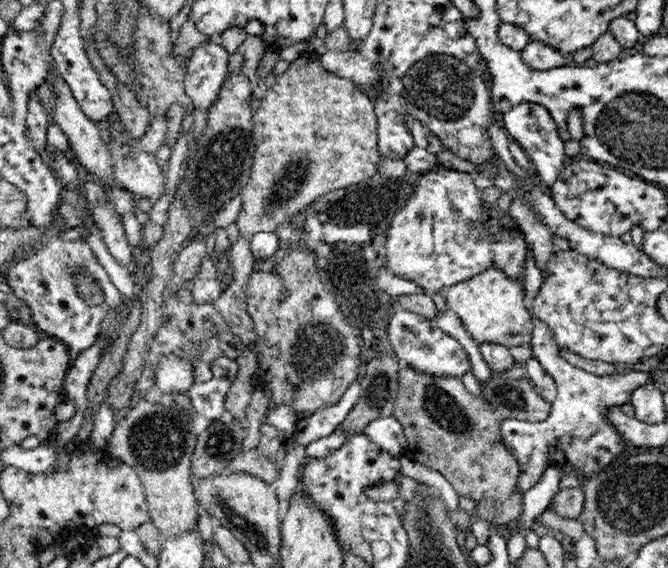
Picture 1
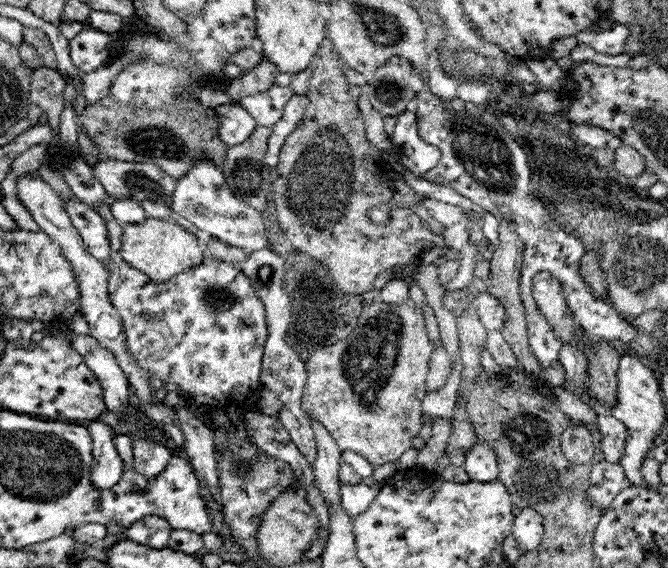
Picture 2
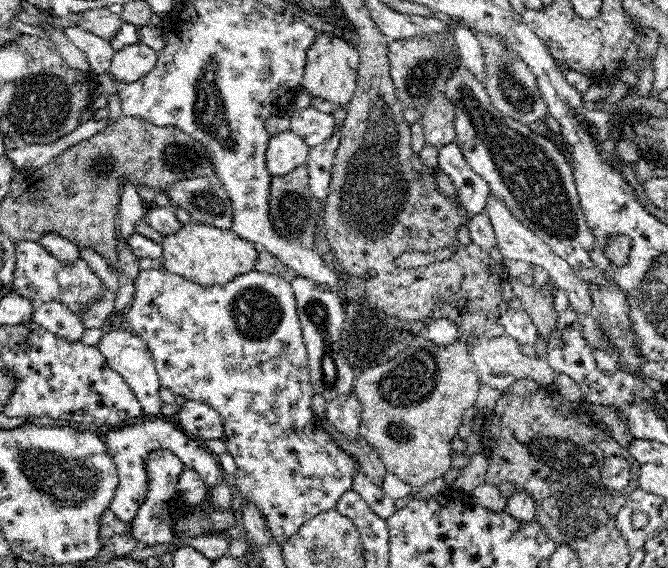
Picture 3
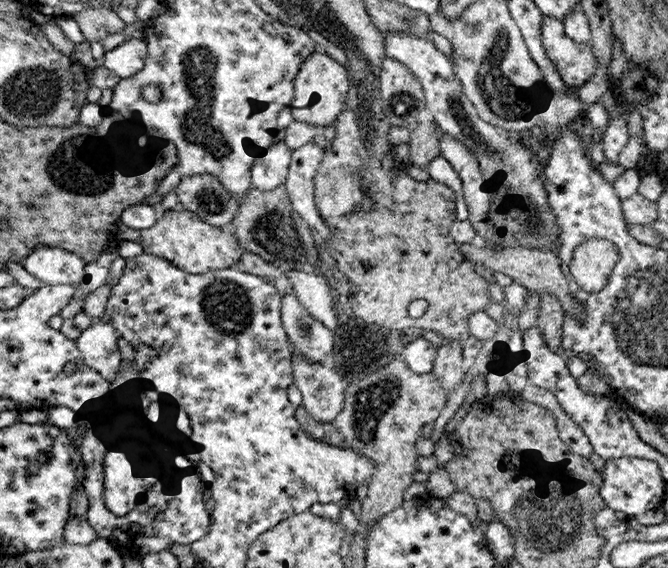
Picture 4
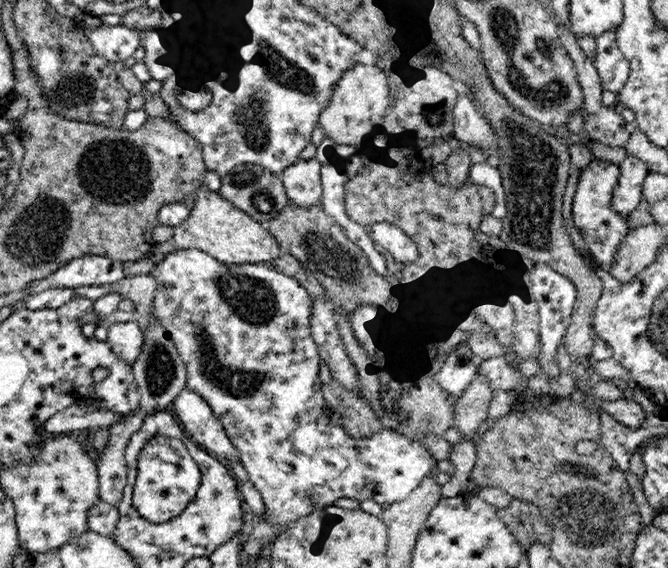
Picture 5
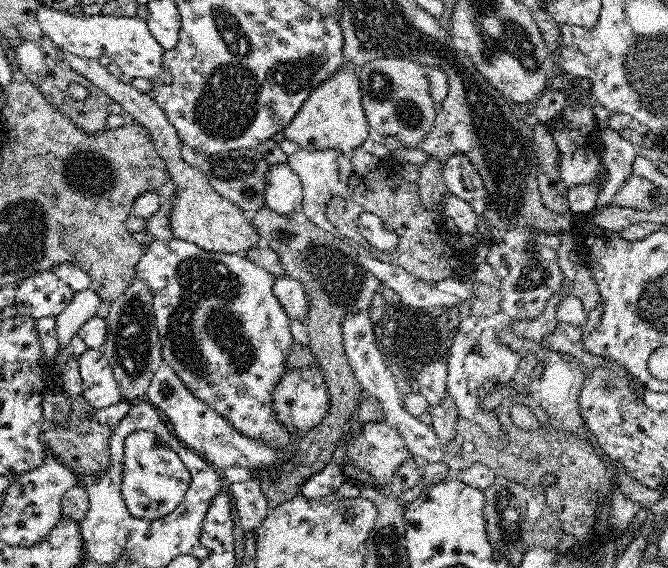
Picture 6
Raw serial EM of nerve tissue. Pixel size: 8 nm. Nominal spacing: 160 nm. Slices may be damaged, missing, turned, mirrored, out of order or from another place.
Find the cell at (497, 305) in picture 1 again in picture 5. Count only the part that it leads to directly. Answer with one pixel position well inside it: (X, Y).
(215, 226)

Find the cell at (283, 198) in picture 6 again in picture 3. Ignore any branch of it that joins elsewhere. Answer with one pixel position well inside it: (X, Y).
(285, 151)

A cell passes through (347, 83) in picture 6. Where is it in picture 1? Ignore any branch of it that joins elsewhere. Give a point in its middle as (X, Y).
(311, 555)

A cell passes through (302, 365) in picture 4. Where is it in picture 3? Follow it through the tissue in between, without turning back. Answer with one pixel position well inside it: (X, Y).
(345, 414)

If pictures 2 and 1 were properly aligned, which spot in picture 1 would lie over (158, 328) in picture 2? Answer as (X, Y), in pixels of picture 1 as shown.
(501, 244)

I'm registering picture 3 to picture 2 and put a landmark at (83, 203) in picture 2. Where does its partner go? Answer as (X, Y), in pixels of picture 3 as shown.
(130, 219)

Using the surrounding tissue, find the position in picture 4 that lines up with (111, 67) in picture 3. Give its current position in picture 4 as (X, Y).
(101, 66)

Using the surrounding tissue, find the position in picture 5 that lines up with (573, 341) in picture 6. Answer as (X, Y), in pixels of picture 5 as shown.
(590, 357)

